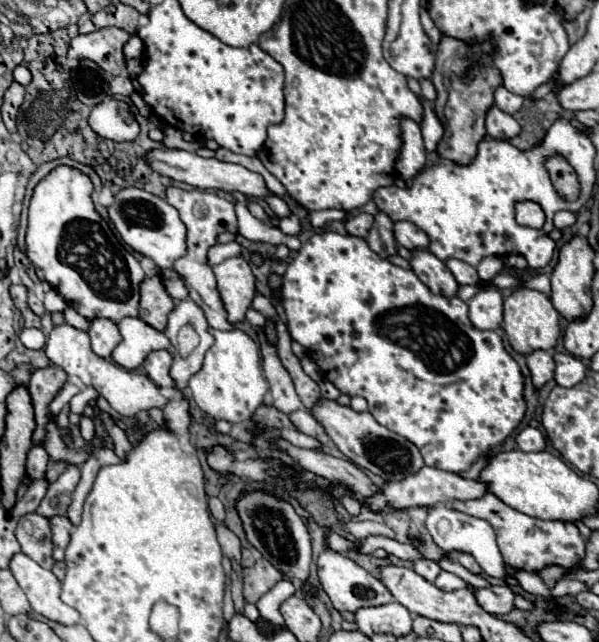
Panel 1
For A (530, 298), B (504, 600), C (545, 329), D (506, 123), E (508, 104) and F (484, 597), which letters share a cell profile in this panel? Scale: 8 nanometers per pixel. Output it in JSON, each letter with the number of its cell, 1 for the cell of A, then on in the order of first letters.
{"A":1,"B":2,"C":1,"D":3,"E":4,"F":2}

